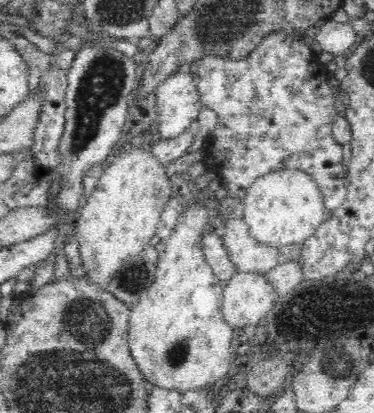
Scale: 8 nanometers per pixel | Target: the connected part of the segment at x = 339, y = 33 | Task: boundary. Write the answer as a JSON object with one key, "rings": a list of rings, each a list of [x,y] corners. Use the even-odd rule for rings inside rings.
{"rings":[[[327,20],[317,29],[314,43],[337,55],[347,55],[357,45],[358,39],[355,35],[353,25],[348,22],[338,23],[334,20]]]}

